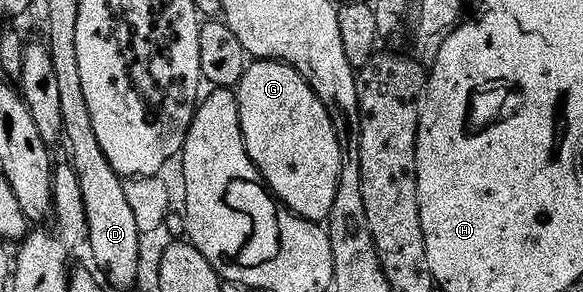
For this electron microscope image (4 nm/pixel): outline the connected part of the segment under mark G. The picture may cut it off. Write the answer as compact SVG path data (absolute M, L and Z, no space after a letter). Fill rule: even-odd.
M259 59L253 60L244 70L235 94L240 104L240 126L246 151L272 196L297 217L317 223L327 222L330 207L334 207L334 195L338 195L340 148L338 135L334 135L334 123L330 123L330 115L326 107L322 107L322 99L314 95L310 83L306 83L306 79L302 79L302 75L289 65Z

